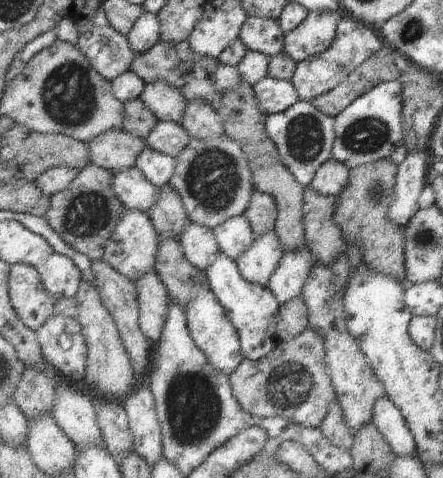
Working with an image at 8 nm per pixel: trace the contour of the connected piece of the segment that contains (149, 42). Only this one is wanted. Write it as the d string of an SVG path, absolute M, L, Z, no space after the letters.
M143 11L140 18L134 22L132 30L125 36L130 48L138 54L148 52L160 41L160 23L157 15Z

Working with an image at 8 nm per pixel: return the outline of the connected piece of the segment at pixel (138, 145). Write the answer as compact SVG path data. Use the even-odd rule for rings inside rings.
M122 129L108 130L90 140L87 145L90 164L118 174L124 168L136 167L138 154L144 150L147 143L145 139L128 134Z

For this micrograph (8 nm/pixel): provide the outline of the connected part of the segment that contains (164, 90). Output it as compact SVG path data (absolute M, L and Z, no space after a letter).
M162 80L145 84L140 100L152 111L158 121L181 124L186 112L187 100L174 88Z

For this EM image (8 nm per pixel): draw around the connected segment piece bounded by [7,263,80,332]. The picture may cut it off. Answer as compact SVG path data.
M13 264L8 275L8 294L18 318L26 328L36 332L50 316L70 316L78 320L78 300L75 297L55 301L40 282L33 266Z

